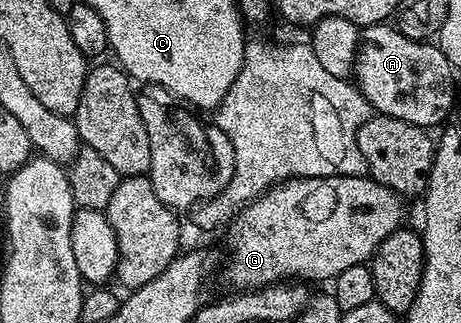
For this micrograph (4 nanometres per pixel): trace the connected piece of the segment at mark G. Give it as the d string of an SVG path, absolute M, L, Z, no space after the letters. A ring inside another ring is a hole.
M336 174L326 178L287 178L276 186L270 186L227 223L229 267L225 274L233 285L230 287L237 292L248 292L286 280L321 282L324 278L337 278L339 272L355 264L368 263L379 244L383 244L391 232L402 229L405 210L401 202L402 195L379 185L368 176Z

